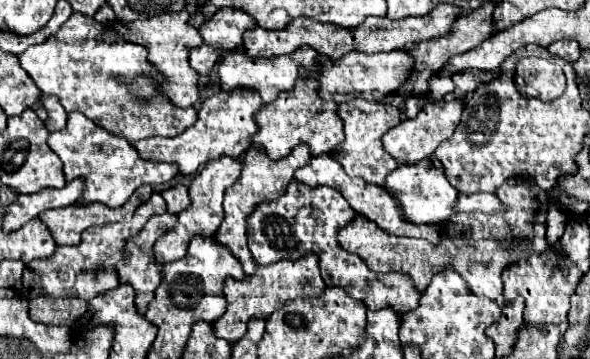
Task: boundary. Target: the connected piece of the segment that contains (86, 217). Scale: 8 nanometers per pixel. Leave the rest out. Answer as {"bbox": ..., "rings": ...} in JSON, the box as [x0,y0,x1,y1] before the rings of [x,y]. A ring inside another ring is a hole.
{"bbox":[39,205,123,245],"rings":[[[69,205],[63,209],[49,209],[39,213],[39,219],[51,231],[55,245],[79,245],[81,233],[93,225],[107,225],[123,221],[123,209],[107,209],[105,205]]]}

